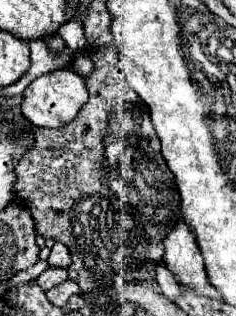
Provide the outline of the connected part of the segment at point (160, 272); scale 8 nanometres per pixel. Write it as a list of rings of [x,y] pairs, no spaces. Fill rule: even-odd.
[[[159,264],[159,268],[157,268],[157,276],[155,276],[155,282],[159,284],[159,288],[161,288],[161,294],[163,296],[167,296],[169,300],[177,300],[181,294],[181,290],[179,290],[179,284],[175,282],[175,278],[169,274],[169,270],[167,270],[167,266],[165,264]]]

